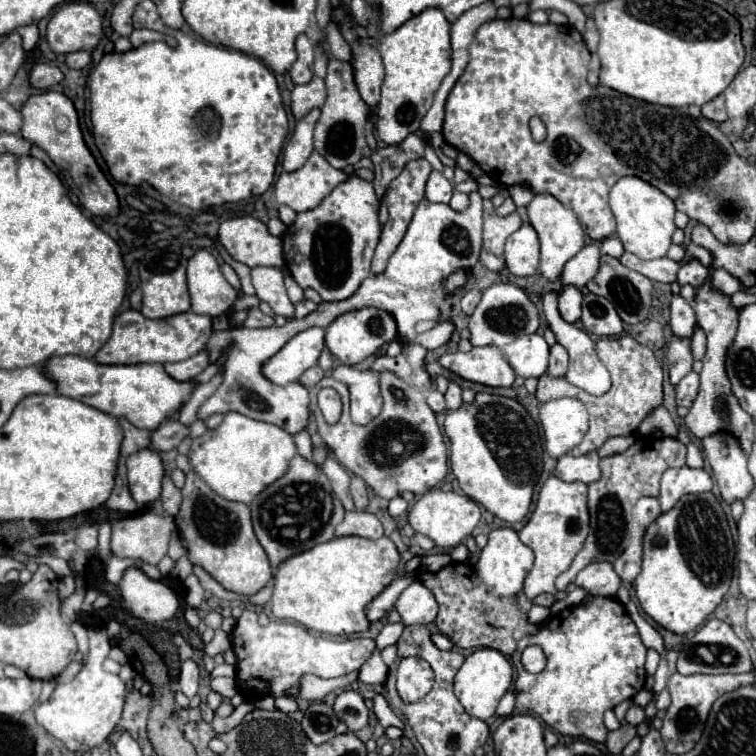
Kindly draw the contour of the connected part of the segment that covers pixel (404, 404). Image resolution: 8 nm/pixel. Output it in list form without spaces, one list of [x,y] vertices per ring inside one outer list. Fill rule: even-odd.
[[[385,371],[381,373],[381,393],[383,393],[383,409],[377,419],[373,419],[369,425],[355,425],[351,423],[351,417],[347,413],[349,405],[349,393],[347,387],[333,377],[323,377],[315,387],[309,389],[311,397],[311,413],[315,415],[319,435],[333,451],[335,459],[353,471],[355,475],[363,477],[365,483],[375,491],[375,495],[383,499],[393,499],[401,495],[403,491],[411,491],[415,495],[423,495],[425,491],[439,487],[443,479],[447,477],[447,447],[441,435],[441,429],[437,425],[435,413],[425,403],[425,395],[419,393],[419,389],[411,389],[405,385],[399,377]],[[391,385],[399,385],[399,391],[403,393],[403,399],[397,401],[397,397],[391,391]],[[321,387],[333,387],[343,401],[343,413],[341,419],[333,425],[327,425],[323,419],[319,407],[317,407],[317,393]]]

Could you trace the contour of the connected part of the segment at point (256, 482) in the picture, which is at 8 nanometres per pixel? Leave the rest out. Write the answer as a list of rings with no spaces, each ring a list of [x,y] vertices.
[[[227,413],[217,429],[193,439],[189,461],[193,471],[223,499],[251,503],[265,487],[283,477],[297,455],[293,437],[277,425],[255,421],[241,413]]]

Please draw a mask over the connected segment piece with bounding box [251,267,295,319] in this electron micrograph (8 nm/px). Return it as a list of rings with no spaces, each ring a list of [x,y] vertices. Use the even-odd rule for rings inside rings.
[[[255,267],[251,271],[253,285],[257,291],[257,297],[271,305],[275,315],[281,315],[285,319],[293,319],[295,305],[289,301],[285,285],[283,285],[283,273],[277,267]]]

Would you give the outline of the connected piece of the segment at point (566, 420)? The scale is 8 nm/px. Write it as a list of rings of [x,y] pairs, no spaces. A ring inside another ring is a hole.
[[[553,399],[541,407],[541,425],[545,433],[547,453],[553,459],[567,455],[577,447],[589,429],[589,415],[577,399]]]

